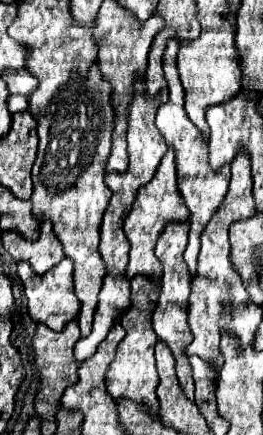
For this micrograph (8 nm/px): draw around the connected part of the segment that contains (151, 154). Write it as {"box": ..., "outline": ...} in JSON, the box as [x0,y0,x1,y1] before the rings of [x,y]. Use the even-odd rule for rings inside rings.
{"box":[100,76,168,266],"outline":[[[142,76],[136,78],[136,90],[134,90],[134,102],[130,104],[130,116],[128,116],[128,122],[130,122],[130,130],[128,130],[128,154],[130,154],[130,166],[126,172],[122,174],[106,174],[106,186],[112,190],[112,198],[110,198],[110,204],[104,212],[104,218],[102,218],[102,230],[100,230],[100,252],[102,252],[102,258],[106,260],[106,264],[114,266],[116,260],[128,260],[128,250],[130,250],[130,242],[128,238],[124,236],[124,230],[122,230],[122,224],[124,224],[124,218],[128,216],[130,208],[132,208],[132,202],[136,198],[136,192],[140,186],[148,184],[152,180],[152,176],[156,174],[158,166],[160,166],[160,160],[162,156],[166,154],[168,146],[162,138],[162,134],[158,132],[156,124],[154,124],[154,118],[156,118],[156,110],[160,104],[164,104],[168,100],[168,88],[162,88],[156,96],[150,96],[146,98],[146,82]]]}

